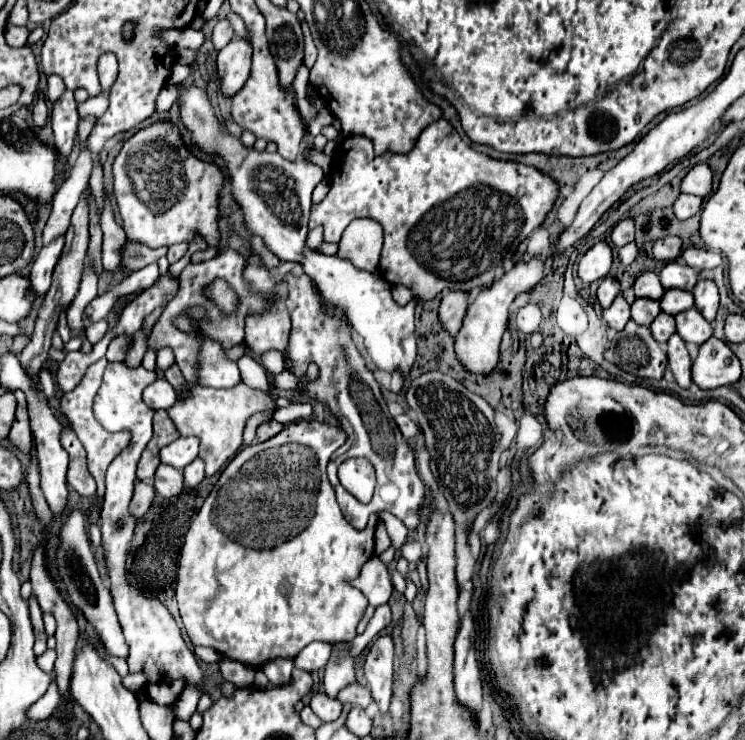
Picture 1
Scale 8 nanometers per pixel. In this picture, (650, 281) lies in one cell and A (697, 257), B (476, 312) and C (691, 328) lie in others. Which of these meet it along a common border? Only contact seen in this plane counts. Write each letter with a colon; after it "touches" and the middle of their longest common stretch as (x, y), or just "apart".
A: apart
B: apart
C: apart

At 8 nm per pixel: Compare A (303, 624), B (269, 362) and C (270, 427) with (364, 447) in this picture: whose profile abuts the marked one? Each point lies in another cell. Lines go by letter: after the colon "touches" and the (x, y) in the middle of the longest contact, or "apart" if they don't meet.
A: touches (340, 506)
B: touches (284, 361)
C: apart

